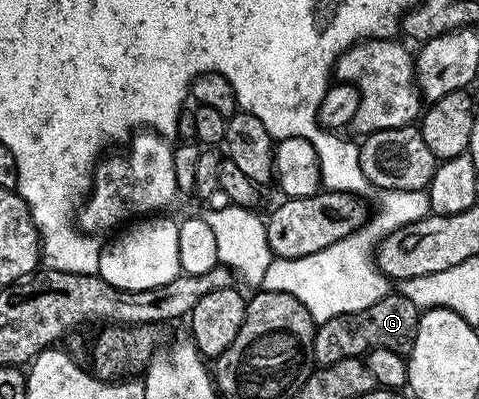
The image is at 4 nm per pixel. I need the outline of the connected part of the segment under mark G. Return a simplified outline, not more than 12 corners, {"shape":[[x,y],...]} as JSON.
{"shape":[[401,294],[314,329],[313,363],[409,354],[420,309]]}

